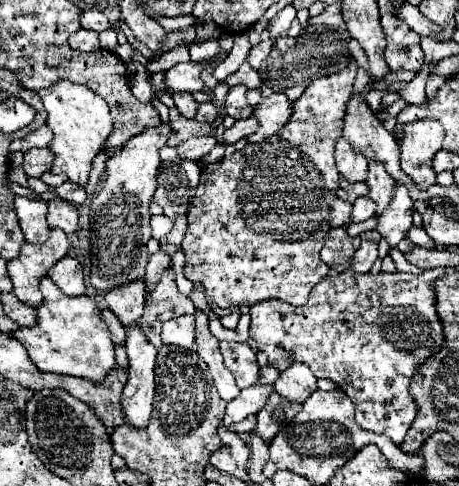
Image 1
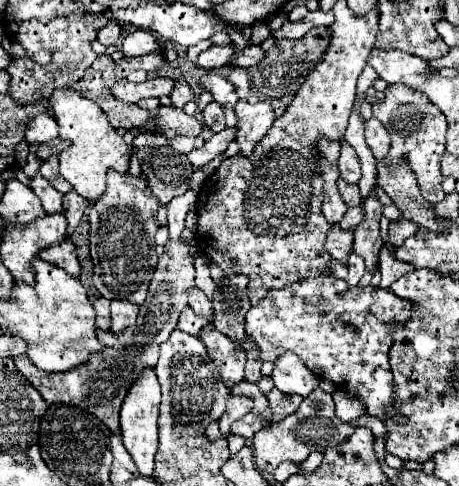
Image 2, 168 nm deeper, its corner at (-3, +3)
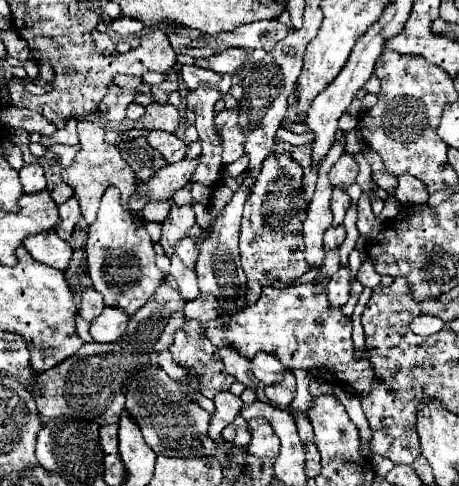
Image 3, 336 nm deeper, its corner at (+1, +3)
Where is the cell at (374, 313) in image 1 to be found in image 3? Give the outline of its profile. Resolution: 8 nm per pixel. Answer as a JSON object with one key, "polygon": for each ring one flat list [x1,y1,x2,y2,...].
{"polygon":[[314,283,284,289,264,287,254,305,228,313,224,319,200,323,200,327,206,339,216,347,232,347,248,359,262,351,272,353,290,369,304,369,316,379,326,379,332,385,346,385,364,397,372,383,372,369,366,355,360,361,354,361,352,321,346,319,342,311,332,311,326,293,314,295,312,287]]}

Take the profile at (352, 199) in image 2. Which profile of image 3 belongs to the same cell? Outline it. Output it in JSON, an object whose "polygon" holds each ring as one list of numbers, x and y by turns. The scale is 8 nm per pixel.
{"polygon":[[334,191,334,193,332,193,332,199,330,199,330,209,332,209,332,215,334,215,334,221,332,221,334,227,342,225,348,207,350,207,350,197,348,197,348,193,346,193,346,191]]}

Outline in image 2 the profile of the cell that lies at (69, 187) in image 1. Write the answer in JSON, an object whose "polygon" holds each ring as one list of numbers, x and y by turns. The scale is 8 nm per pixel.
{"polygon":[[70,191,64,195,64,207,66,207,66,219,68,219,68,235,76,229,78,221,84,215,84,209,88,207,88,201,78,195,76,191]]}

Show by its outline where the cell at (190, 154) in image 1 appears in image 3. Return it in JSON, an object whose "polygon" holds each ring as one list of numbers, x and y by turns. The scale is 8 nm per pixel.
{"polygon":[[150,131,148,143,162,155,162,159,164,159,168,165,182,161,184,155,186,155,186,151,188,151,188,145,186,145,180,137,176,137,174,133]]}

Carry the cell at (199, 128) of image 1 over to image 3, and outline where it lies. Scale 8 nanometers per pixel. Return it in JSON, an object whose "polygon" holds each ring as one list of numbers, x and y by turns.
{"polygon":[[150,103,146,105,144,115,134,121,136,129,148,129,148,131,168,131,168,133,176,133,180,125,180,111,166,103,166,105,158,105,158,103]]}

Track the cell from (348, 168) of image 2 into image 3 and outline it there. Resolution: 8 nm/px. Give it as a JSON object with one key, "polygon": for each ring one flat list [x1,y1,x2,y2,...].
{"polygon":[[344,153,330,169,330,183,338,189,346,189,348,185,354,183,356,175,358,175,358,163,350,153]]}

